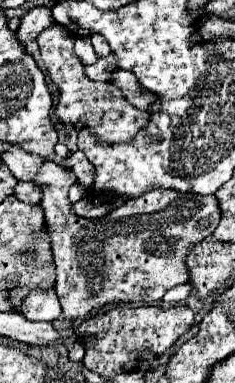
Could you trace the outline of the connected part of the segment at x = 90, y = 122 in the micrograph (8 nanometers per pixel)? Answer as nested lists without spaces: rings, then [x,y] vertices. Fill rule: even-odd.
[[[59,24],[49,26],[37,38],[43,66],[47,66],[47,76],[57,88],[59,102],[53,108],[53,116],[61,124],[81,124],[87,130],[95,130],[93,132],[95,140],[101,146],[131,142],[131,138],[135,138],[139,128],[147,126],[149,114],[131,106],[125,94],[119,88],[115,88],[113,82],[91,82],[91,78],[83,74],[83,64],[73,54],[73,42],[75,42],[75,36]]]

